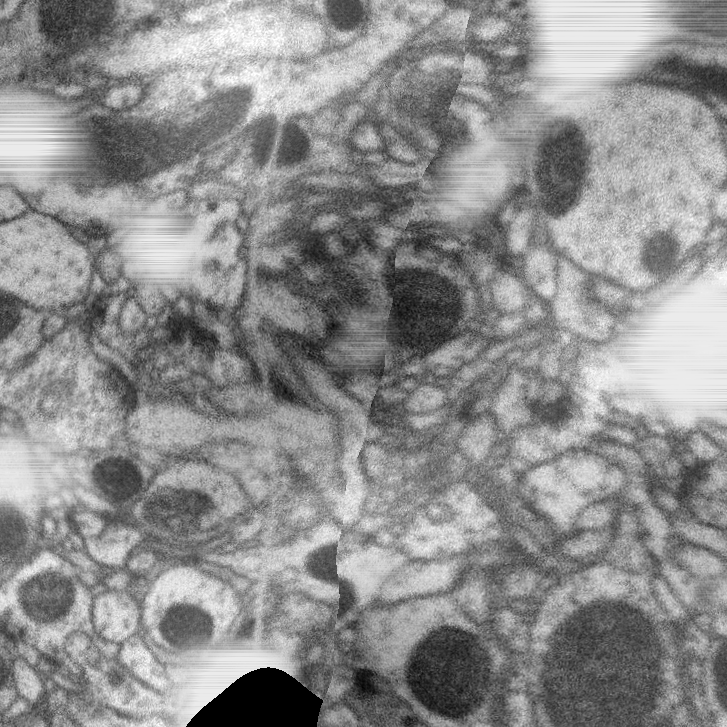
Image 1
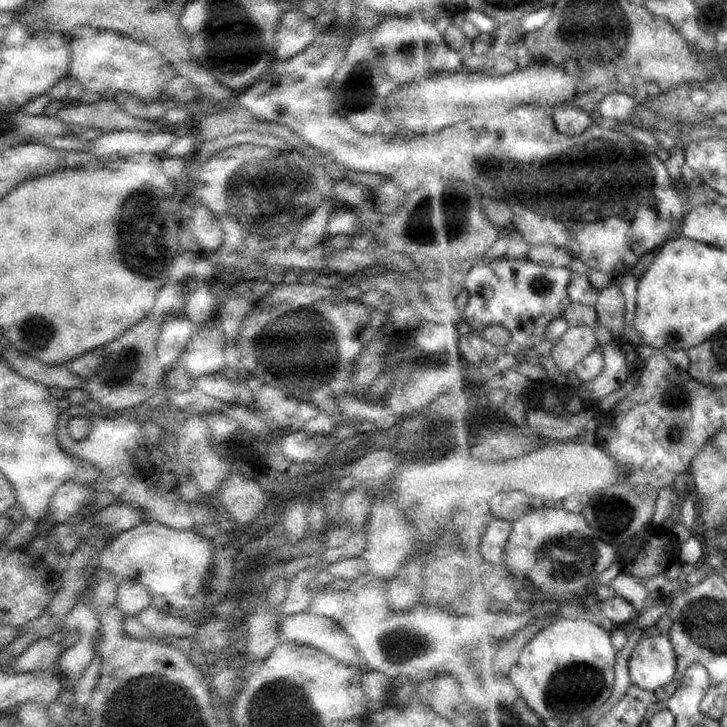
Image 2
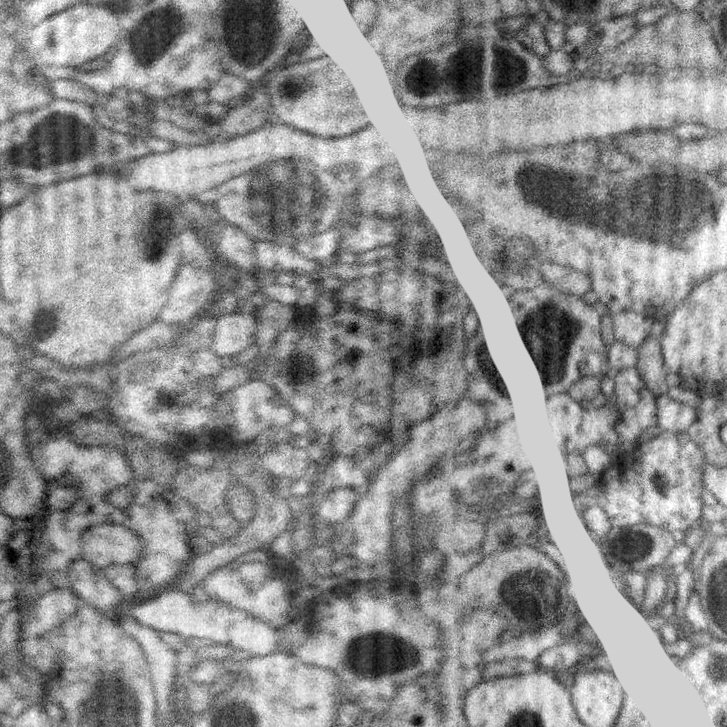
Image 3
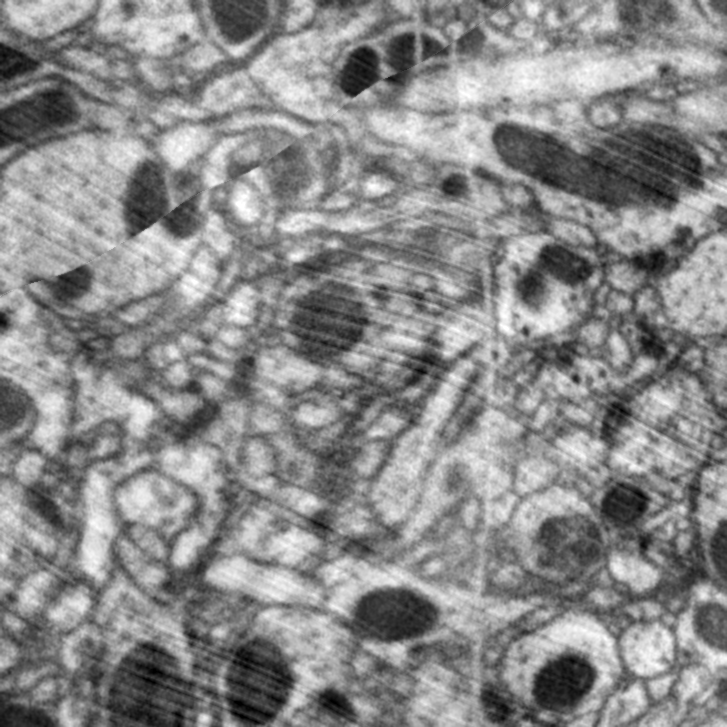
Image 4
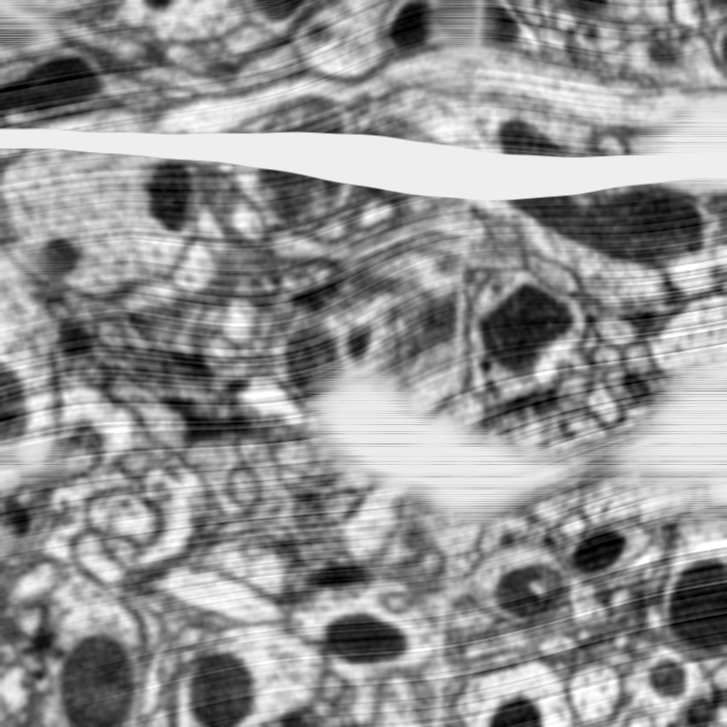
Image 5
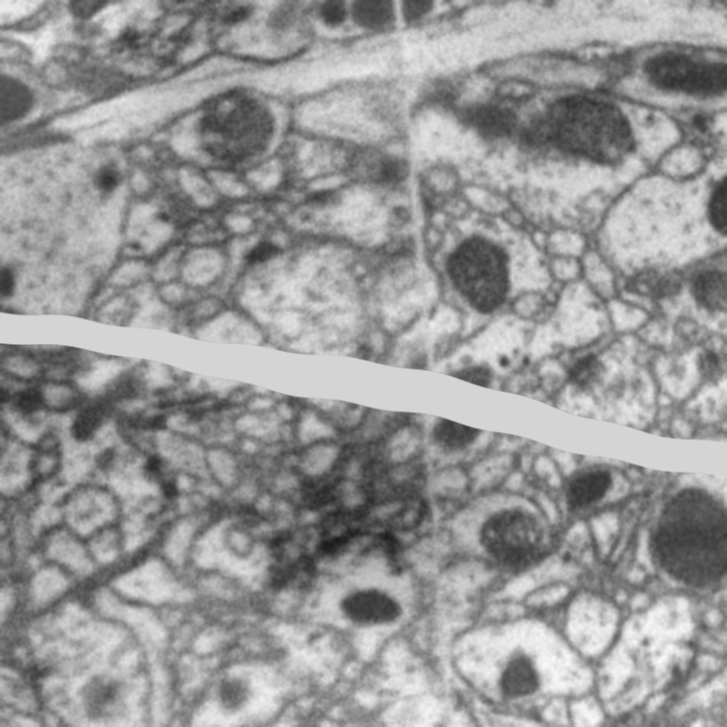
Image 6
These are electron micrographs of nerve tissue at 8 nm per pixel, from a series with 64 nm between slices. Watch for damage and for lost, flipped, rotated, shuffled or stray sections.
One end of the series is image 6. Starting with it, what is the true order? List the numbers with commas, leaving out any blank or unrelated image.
6, 3, 5, 4, 1, 2

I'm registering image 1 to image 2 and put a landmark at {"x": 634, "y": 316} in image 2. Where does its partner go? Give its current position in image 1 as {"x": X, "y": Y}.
{"x": 90, "y": 274}

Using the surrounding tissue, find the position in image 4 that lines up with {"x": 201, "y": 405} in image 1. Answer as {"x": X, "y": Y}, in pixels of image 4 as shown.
{"x": 549, "y": 426}

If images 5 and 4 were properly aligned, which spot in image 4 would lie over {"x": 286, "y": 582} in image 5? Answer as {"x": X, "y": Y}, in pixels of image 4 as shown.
{"x": 315, "y": 555}

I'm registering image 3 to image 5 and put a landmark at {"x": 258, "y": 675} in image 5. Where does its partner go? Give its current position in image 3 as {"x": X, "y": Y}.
{"x": 273, "y": 710}

